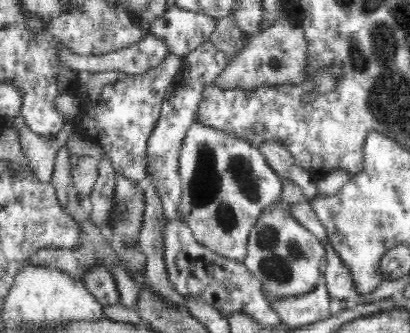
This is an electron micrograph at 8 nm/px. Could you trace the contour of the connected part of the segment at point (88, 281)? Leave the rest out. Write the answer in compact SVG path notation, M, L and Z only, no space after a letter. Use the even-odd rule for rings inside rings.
M98 264L96 268L90 268L84 272L84 285L88 292L102 306L114 306L120 303L120 293L116 287L116 281L112 277L112 273L104 264Z

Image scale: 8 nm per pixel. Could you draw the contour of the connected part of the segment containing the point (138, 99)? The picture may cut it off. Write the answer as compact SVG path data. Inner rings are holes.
M170 53L160 66L150 68L144 74L124 76L114 84L106 84L97 101L79 98L80 110L74 121L78 133L104 149L116 175L128 177L138 184L142 184L148 176L146 165L150 158L146 155L147 140L158 122L162 103L182 64L183 56Z

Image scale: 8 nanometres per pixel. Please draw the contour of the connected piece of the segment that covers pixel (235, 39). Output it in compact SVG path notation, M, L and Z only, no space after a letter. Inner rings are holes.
M232 14L219 18L216 29L210 36L212 44L224 52L228 60L232 60L232 56L238 54L246 46L246 40L248 40L246 33L236 25Z

